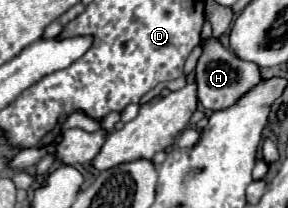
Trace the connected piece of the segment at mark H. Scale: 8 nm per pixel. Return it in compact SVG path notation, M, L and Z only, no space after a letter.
M209 36L207 40L201 40L201 56L195 66L195 84L197 84L197 98L207 110L219 110L227 108L227 104L235 104L251 84L257 84L261 80L261 72L257 64L247 64L245 60L239 60L229 48L221 44L221 40Z

